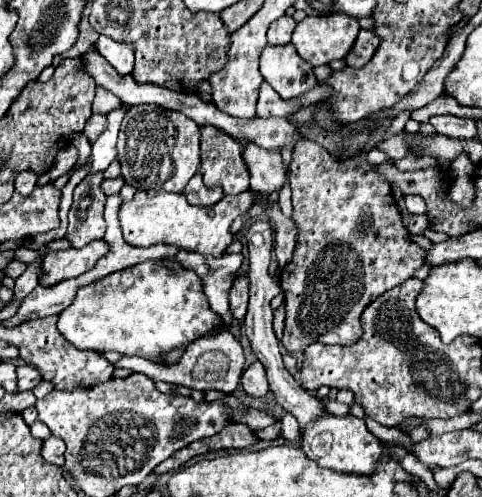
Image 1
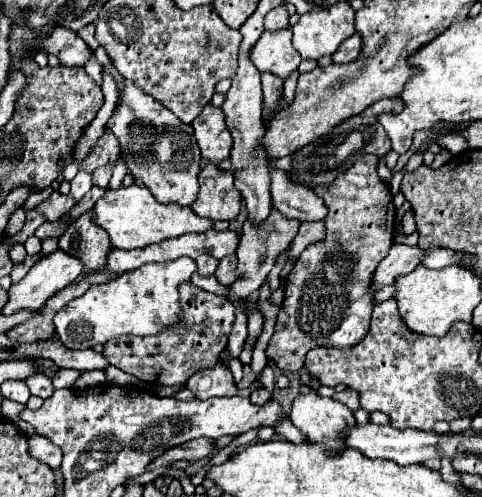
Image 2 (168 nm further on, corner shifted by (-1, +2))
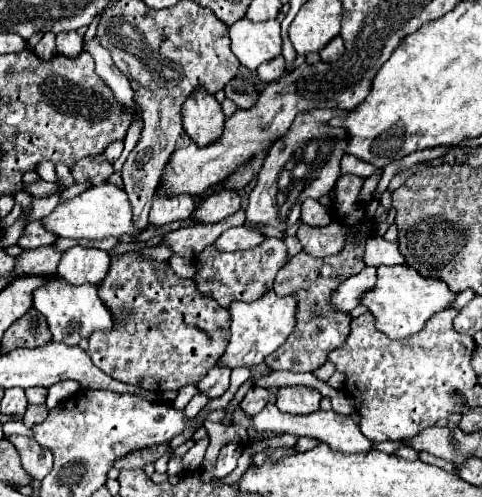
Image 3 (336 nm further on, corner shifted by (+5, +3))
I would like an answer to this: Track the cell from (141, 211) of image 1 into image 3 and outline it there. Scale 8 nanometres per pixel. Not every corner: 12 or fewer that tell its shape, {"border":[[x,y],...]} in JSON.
{"border":[[101,183],[61,201],[41,225],[57,237],[131,235],[123,189]]}

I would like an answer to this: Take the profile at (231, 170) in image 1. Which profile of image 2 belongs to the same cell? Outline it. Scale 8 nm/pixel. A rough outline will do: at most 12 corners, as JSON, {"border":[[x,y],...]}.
{"border":[[207,104],[193,120],[203,160],[229,160],[233,138],[221,108]]}

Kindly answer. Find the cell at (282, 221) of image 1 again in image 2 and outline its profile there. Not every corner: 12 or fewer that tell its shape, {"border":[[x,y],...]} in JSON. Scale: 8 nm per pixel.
{"border":[[301,222],[287,258],[299,258],[309,244],[323,240],[323,222]]}

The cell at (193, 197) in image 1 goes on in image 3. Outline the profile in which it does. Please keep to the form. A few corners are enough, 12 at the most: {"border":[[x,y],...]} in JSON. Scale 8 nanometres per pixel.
{"border":[[233,191],[203,199],[195,211],[201,223],[219,223],[241,209]]}

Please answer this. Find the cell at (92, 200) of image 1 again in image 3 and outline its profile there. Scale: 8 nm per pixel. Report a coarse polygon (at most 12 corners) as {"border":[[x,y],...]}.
{"border":[[65,251],[57,275],[71,285],[99,285],[109,271],[107,251]]}

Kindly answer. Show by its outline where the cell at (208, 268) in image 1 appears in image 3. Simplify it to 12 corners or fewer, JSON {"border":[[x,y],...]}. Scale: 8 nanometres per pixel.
{"border":[[195,395],[185,407],[185,417],[196,416],[210,399]]}

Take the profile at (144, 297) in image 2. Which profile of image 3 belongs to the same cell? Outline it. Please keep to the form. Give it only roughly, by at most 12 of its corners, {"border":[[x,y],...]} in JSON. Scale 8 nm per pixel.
{"border":[[65,279],[33,291],[53,341],[111,327],[97,287]]}

